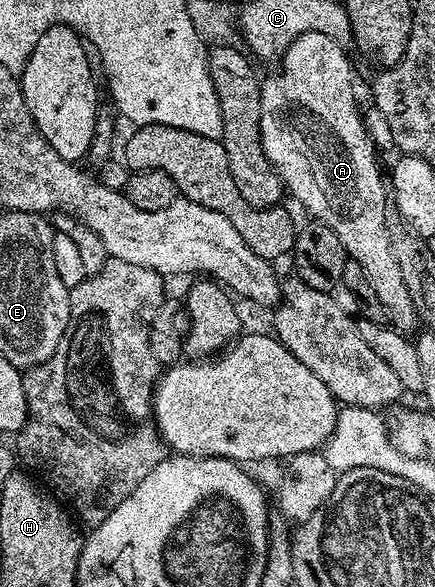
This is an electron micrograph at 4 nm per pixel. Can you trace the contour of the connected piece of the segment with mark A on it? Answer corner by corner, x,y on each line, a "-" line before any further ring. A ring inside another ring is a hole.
321,32
300,34
279,60
281,71
267,77
261,83
261,139
267,160
279,172
288,197
294,198
316,221
327,224
339,240
343,240
346,255
363,268
367,284
375,296
379,296
383,308
387,308
389,322
394,330
413,332
418,329
418,313
411,295
403,284
402,273
393,248
391,227
385,223
387,206
387,182
381,179
377,167
377,154
373,142
365,131
361,110
357,107
357,94
353,91
353,66
345,55
342,43

